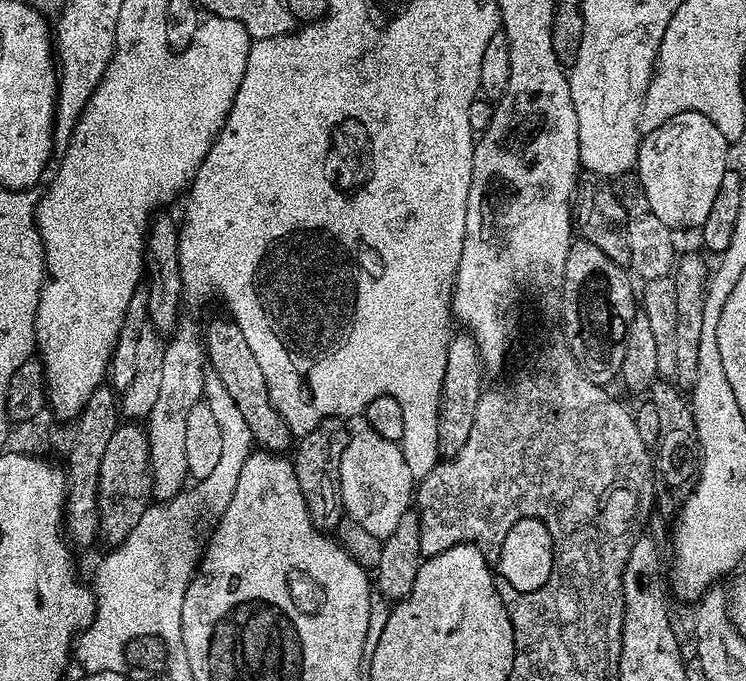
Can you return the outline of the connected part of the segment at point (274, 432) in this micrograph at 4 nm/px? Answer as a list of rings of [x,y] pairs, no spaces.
[[[224,318],[224,320],[214,321],[208,329],[204,328],[202,339],[207,355],[210,357],[211,371],[220,377],[220,384],[226,386],[228,399],[232,400],[234,406],[242,413],[244,424],[250,426],[250,434],[253,441],[265,452],[287,453],[294,444],[292,431],[290,430],[290,426],[286,426],[286,422],[282,418],[280,411],[273,406],[272,399],[268,397],[266,374],[262,374],[262,366],[258,366],[258,358],[254,358],[254,350],[250,350],[250,346],[246,343],[246,337],[242,335],[242,330],[238,330],[238,326],[232,319]]]

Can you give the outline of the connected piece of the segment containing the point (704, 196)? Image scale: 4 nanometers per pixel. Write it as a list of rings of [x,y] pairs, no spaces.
[[[697,112],[674,114],[674,118],[666,118],[658,130],[643,133],[634,171],[646,190],[649,213],[673,230],[699,230],[718,195],[722,174],[730,170],[728,148],[730,142],[722,130],[718,130],[706,114]]]

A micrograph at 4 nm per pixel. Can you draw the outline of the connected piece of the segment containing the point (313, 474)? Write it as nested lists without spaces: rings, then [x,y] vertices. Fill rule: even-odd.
[[[340,418],[323,420],[310,434],[299,437],[295,445],[294,474],[298,474],[298,486],[302,490],[302,498],[306,498],[306,510],[310,510],[310,522],[320,532],[325,534],[335,533],[338,522],[345,519],[346,513],[342,494],[340,493],[340,467],[342,454],[346,451],[350,428]]]

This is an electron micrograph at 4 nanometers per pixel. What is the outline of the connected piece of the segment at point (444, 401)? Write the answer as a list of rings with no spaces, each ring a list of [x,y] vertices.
[[[463,330],[457,331],[447,341],[444,349],[442,394],[436,401],[436,451],[441,457],[456,456],[458,450],[462,450],[466,438],[470,438],[474,414],[478,414],[480,393],[486,388],[484,376],[486,377],[486,369],[480,362],[480,351],[474,338]]]

